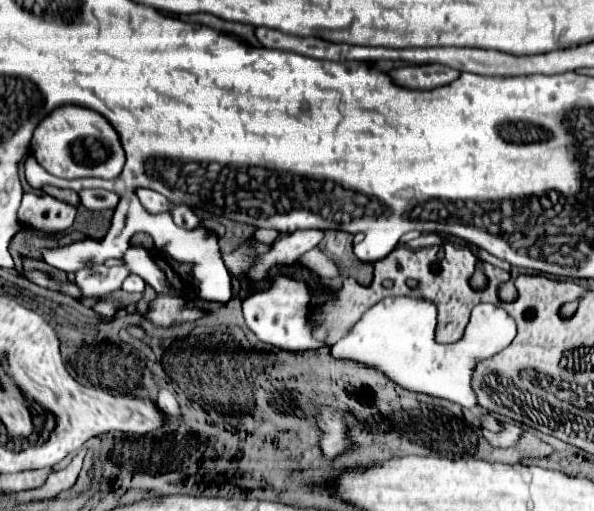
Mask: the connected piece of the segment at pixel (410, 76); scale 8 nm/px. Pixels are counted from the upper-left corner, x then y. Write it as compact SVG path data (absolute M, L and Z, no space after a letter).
M405 65L391 69L389 75L405 89L433 89L457 79L459 71L447 65Z

